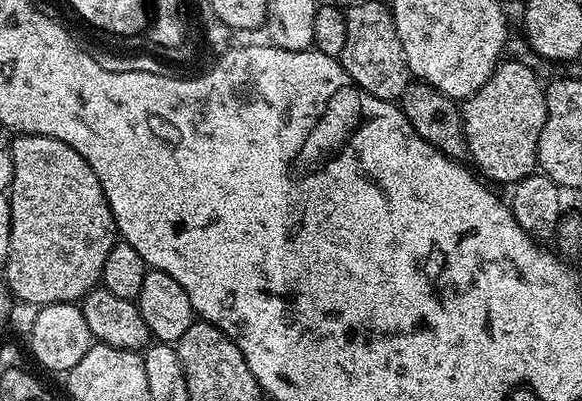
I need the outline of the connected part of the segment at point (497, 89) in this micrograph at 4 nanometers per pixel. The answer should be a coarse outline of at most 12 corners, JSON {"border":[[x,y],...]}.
{"border":[[499,61],[465,99],[466,153],[483,179],[535,173],[546,92]]}

